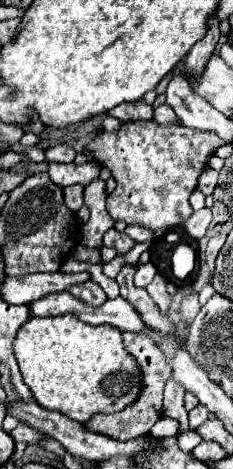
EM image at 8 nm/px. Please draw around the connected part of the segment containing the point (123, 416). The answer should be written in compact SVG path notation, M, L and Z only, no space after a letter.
M123 333L123 347L129 355L133 355L133 359L135 359L135 363L141 371L141 383L143 383L141 395L137 397L137 403L131 403L123 411L109 413L109 415L93 415L93 419L89 419L89 423L85 423L85 427L89 431L103 433L103 435L119 439L119 441L127 441L127 439L133 439L133 437L139 437L139 435L147 435L151 431L155 421L163 415L163 387L165 387L167 379L171 377L171 371L165 363L165 357L163 357L161 349L147 335Z

